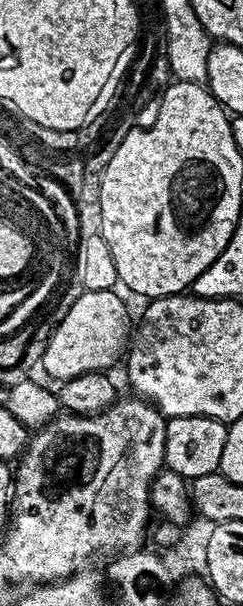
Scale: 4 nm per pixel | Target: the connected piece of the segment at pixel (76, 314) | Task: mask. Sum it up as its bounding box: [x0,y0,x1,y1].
[43,291,131,382]

